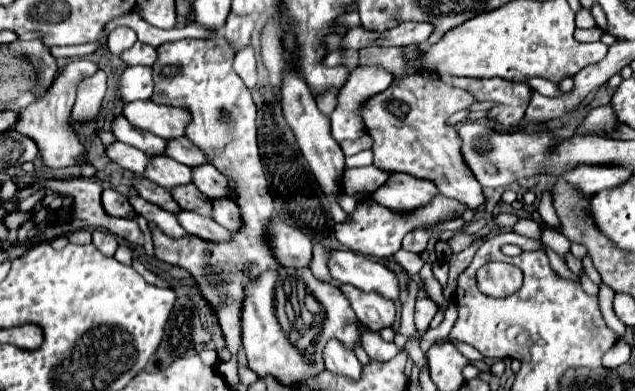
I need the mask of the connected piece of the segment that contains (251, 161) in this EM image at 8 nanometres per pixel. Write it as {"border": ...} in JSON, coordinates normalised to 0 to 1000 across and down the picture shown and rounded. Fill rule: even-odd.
{"border":[[[285,100],[257,110],[247,120],[247,161],[241,161],[244,233],[238,253],[241,263],[291,274],[291,284],[301,284],[304,304],[298,309],[291,345],[317,376],[326,412],[357,453],[364,504],[376,529],[380,581],[364,596],[357,621],[335,621],[304,601],[291,601],[291,611],[266,611],[266,601],[260,601],[250,581],[241,581],[241,570],[235,570],[235,591],[244,627],[244,657],[257,673],[291,688],[310,719],[317,760],[342,806],[357,898],[373,908],[380,893],[380,765],[386,760],[386,724],[417,693],[436,693],[443,678],[420,616],[424,560],[433,555],[433,524],[405,386],[402,263],[395,253],[395,233],[364,171],[367,146],[367,125],[342,100]],[[272,161],[285,171],[285,187],[282,197],[260,207],[254,197],[254,171]]]}

